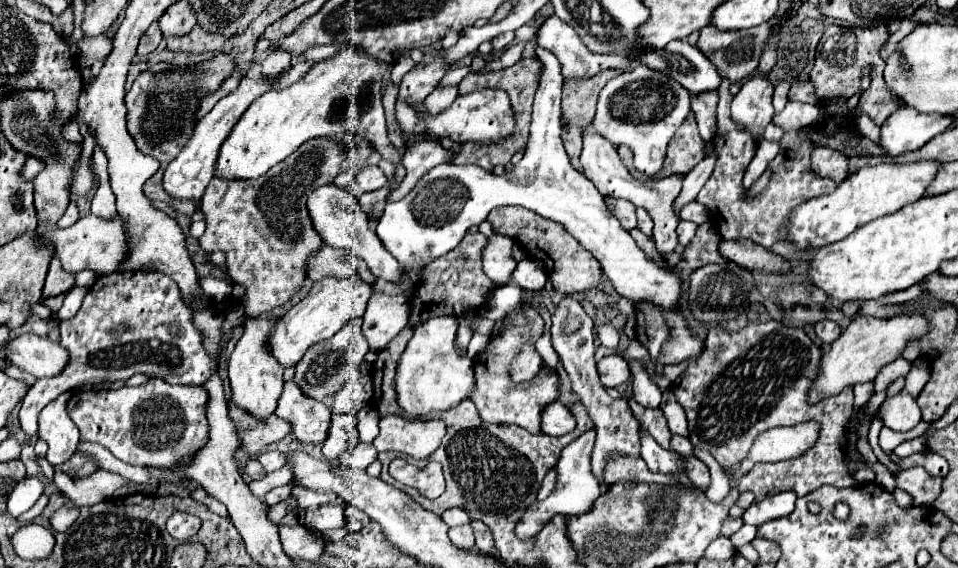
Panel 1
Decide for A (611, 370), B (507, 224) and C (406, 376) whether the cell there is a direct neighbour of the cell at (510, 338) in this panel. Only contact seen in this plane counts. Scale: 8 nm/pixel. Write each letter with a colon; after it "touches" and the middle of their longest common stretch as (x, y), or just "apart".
A: apart
B: apart
C: touches (475, 378)

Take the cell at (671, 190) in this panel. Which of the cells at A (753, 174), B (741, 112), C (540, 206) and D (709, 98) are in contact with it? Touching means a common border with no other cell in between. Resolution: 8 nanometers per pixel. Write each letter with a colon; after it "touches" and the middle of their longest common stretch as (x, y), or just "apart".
A: apart
B: apart
C: touches (594, 184)
D: apart

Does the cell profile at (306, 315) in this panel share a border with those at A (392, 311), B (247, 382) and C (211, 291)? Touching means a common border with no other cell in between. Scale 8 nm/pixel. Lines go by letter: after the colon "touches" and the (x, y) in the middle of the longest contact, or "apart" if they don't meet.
A: touches (367, 304)
B: touches (271, 349)
C: apart

